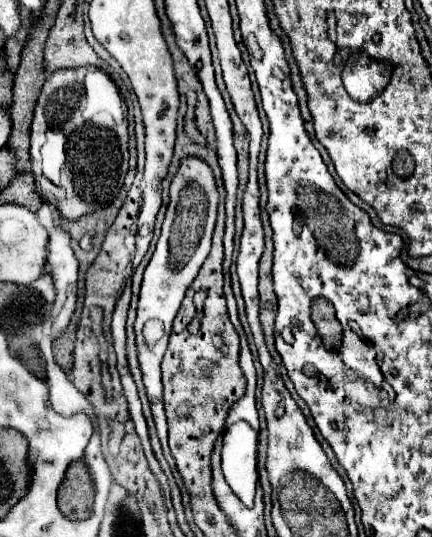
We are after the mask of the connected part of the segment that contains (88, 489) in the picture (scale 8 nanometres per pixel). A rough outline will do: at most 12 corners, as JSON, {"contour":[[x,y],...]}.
{"contour":[[83,460],[69,464],[57,490],[59,510],[85,520],[93,482]]}

